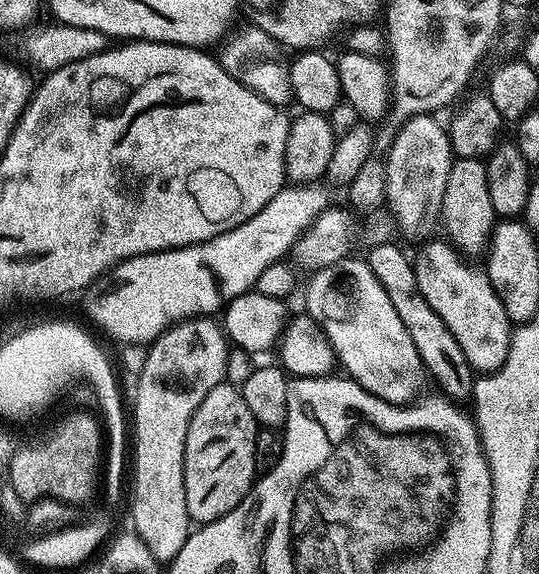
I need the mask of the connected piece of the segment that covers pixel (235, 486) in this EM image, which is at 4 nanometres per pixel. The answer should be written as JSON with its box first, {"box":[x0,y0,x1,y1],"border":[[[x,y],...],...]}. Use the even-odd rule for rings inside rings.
{"box":[184,383,258,524],"border":[[[231,383],[219,385],[197,410],[186,438],[184,489],[189,521],[209,524],[242,502],[258,476],[256,434],[258,425],[241,393]]]}

